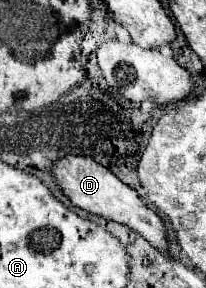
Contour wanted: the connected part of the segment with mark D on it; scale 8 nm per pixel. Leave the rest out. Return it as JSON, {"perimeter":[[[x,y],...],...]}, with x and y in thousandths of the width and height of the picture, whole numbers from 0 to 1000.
{"perimeter":[[[320,542],[320,549],[301,549],[301,556],[282,556],[262,569],[252,604],[272,611],[272,632],[291,639],[311,674],[350,694],[350,708],[369,708],[379,722],[398,722],[417,736],[505,750],[524,764],[563,764],[583,778],[612,778],[621,792],[680,806],[738,854],[757,854],[767,868],[796,868],[806,882],[825,882],[806,785],[796,785],[786,757],[767,750],[767,736],[748,722],[728,722],[670,681],[670,667],[650,653],[631,653],[592,625],[573,625],[524,583],[505,583],[495,569],[456,563],[447,549]]]}

